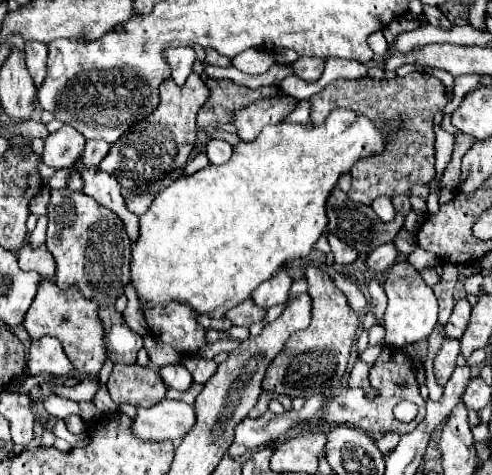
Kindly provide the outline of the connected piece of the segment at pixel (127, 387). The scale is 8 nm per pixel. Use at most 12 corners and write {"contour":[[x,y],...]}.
{"contour":[[116,363],[108,391],[118,405],[152,407],[166,385],[152,367]]}

